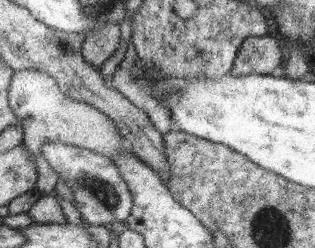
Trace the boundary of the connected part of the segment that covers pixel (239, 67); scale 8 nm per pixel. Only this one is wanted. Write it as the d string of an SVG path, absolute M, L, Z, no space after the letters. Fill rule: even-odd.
M254 36L242 42L231 74L266 74L277 73L282 64L284 52L280 49L278 37Z

